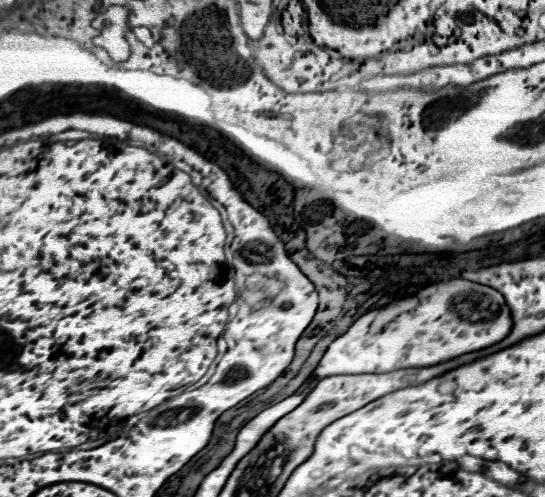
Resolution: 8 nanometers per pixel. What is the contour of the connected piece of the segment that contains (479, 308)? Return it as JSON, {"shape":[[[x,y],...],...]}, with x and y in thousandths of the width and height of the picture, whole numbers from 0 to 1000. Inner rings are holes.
{"shape":[[[833,557],[833,561],[811,561],[811,565],[774,577],[767,586],[767,602],[771,602],[771,610],[763,622],[730,634],[727,642],[708,650],[701,658],[701,666],[694,666],[694,670],[686,670],[679,662],[683,646],[686,646],[683,626],[657,638],[620,682],[613,682],[602,694],[602,706],[594,706],[587,730],[576,746],[580,759],[587,763],[587,759],[606,759],[606,755],[628,755],[628,751],[705,751],[705,746],[741,742],[741,738],[785,738],[785,734],[807,730],[807,726],[833,722],[851,710],[881,706],[888,698],[899,698],[899,694],[921,686],[932,674],[936,650],[928,642],[925,598],[914,586],[906,586],[903,577],[888,577],[881,569],[866,569],[859,561]]]}

